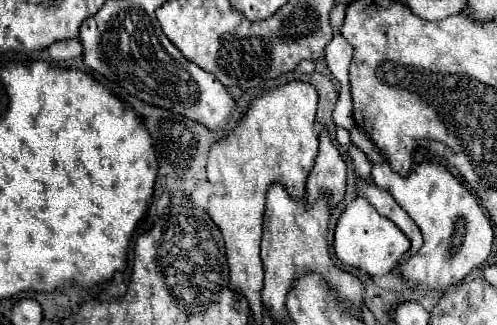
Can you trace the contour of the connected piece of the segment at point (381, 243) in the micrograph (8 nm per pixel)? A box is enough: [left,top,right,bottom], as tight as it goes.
[334,195,410,275]

